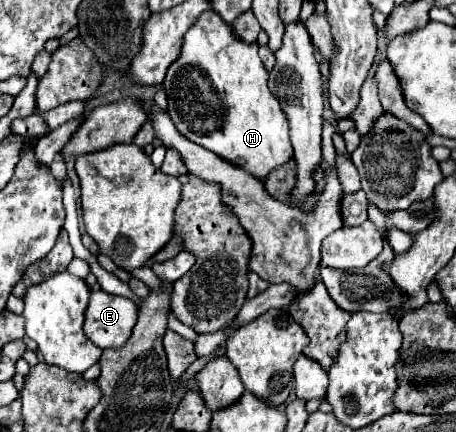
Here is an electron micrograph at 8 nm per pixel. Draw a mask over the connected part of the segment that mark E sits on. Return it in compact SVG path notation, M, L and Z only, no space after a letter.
M105 290L93 292L85 312L85 336L101 350L121 348L133 332L137 314L139 310L129 298Z

